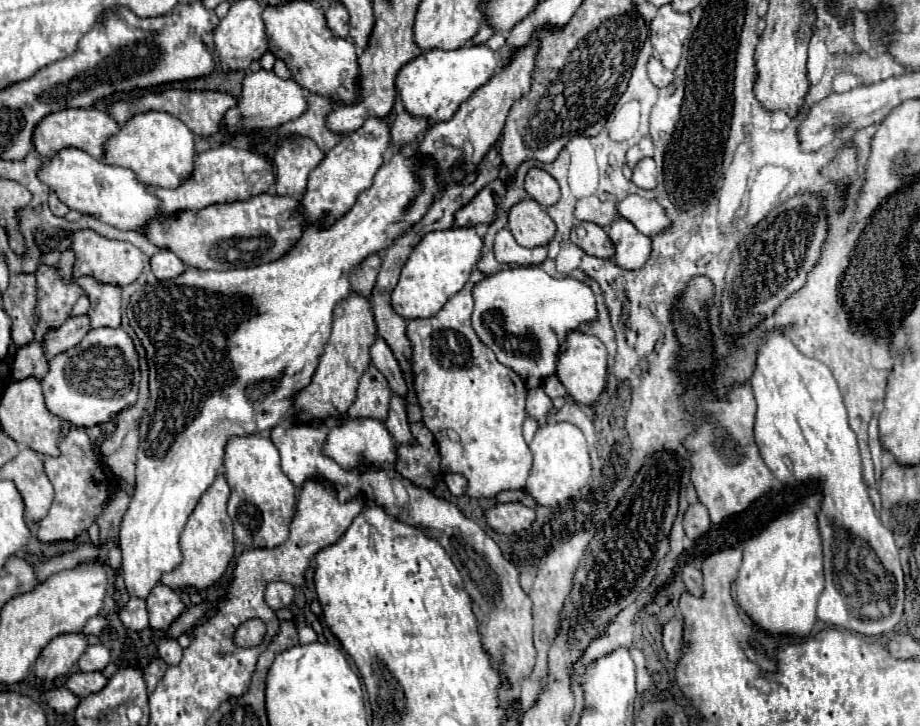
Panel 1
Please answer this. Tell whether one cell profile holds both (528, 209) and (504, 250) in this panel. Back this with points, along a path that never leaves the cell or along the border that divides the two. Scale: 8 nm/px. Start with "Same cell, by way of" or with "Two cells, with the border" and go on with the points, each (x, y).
Two cells, with the border (507, 227), (517, 240), (517, 243), (523, 247), (534, 249), (535, 247), (547, 246)

